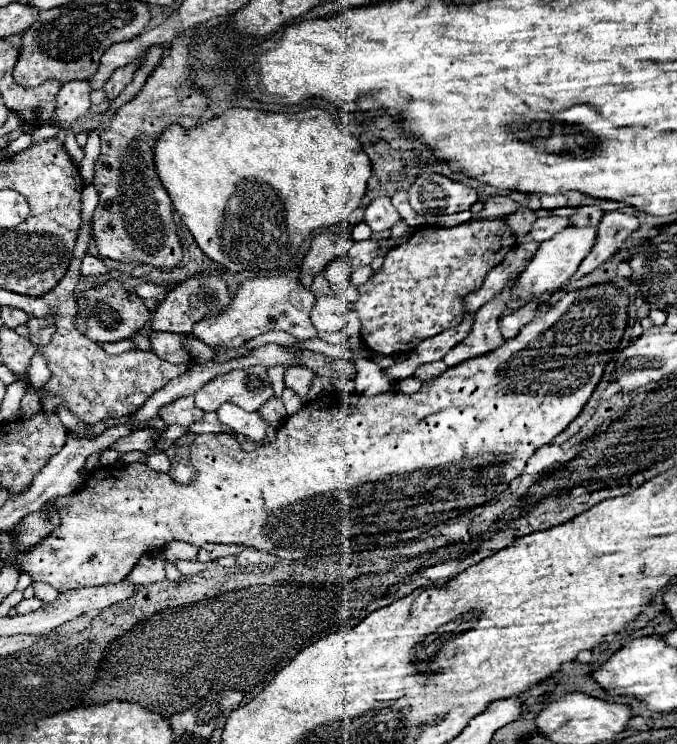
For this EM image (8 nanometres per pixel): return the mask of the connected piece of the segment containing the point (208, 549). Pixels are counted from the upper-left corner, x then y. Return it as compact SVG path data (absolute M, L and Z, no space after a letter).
M206 543L200 553L198 553L198 561L202 563L208 563L208 561L214 561L218 557L226 557L226 555L238 555L242 549L246 547L240 547L240 545L214 545L214 543Z

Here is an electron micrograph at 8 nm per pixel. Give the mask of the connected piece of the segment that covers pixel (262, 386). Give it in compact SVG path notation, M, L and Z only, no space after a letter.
M264 367L230 371L196 391L196 407L216 411L222 403L234 403L244 411L258 411L270 397L272 385Z

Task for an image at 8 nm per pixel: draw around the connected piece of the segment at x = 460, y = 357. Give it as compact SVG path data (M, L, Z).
M512 283L490 303L482 305L476 311L476 321L470 335L452 347L448 355L442 359L448 367L456 367L456 363L464 363L464 359L474 359L476 355L486 355L504 343L504 337L498 329L498 317L506 309L506 303L512 297Z

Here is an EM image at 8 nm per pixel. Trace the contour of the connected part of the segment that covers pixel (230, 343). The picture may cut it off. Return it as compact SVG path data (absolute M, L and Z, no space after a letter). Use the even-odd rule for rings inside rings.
M298 271L278 277L254 277L238 287L236 297L222 315L196 323L192 335L210 347L242 347L244 341L278 329L294 335L296 339L316 339L318 333L310 321L314 303L316 297L310 289L300 285Z

